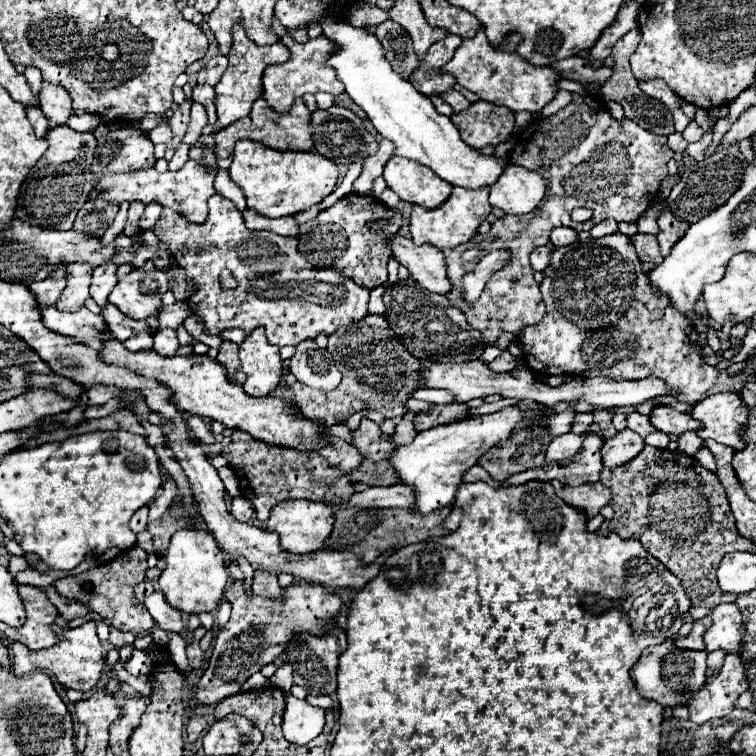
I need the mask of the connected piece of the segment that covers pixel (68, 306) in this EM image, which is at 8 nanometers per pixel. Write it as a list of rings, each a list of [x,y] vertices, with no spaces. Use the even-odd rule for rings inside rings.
[[[84,265],[84,275],[66,275],[66,287],[60,293],[56,307],[60,311],[76,311],[84,305],[84,301],[90,297],[88,287],[90,287],[90,275],[92,275],[92,265]]]

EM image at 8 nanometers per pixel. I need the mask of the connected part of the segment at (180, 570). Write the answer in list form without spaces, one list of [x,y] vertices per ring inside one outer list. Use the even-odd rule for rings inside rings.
[[[198,529],[176,531],[162,559],[166,561],[166,567],[158,579],[158,585],[172,607],[186,613],[212,611],[218,607],[218,601],[226,589],[228,573],[226,573],[224,553],[216,545],[212,533],[198,531]]]

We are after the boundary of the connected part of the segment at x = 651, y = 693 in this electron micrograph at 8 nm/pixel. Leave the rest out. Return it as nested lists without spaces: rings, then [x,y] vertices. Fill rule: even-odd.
[[[672,639],[648,647],[642,653],[640,661],[632,667],[632,679],[636,683],[638,693],[646,699],[658,701],[660,705],[668,705],[668,707],[686,703],[688,695],[692,695],[704,683],[704,675],[706,675],[706,651],[678,649]]]

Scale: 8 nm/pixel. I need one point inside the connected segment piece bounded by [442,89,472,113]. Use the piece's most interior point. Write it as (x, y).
(457, 101)

